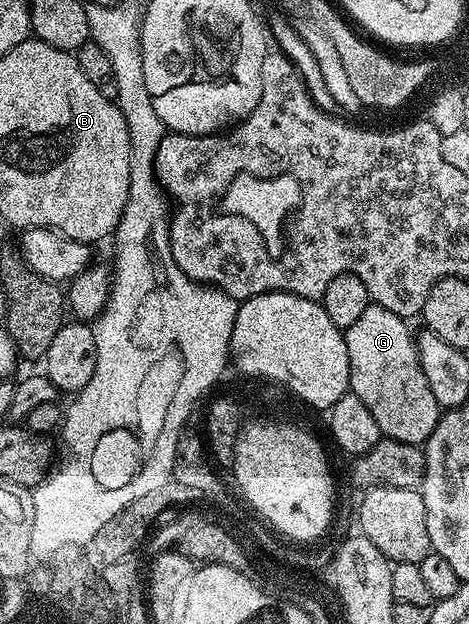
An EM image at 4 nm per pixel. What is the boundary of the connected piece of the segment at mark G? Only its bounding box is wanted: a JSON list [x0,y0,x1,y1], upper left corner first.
[345,303,440,447]

